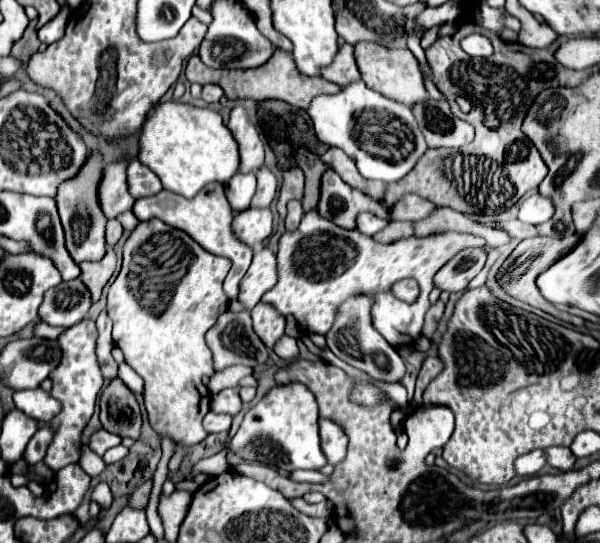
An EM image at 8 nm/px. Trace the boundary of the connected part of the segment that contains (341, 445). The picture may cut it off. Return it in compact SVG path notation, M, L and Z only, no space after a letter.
M319 419L319 427L321 427L321 443L323 443L323 453L327 455L327 461L331 465L337 465L345 459L345 451L347 451L347 435L343 433L343 429L327 419Z

